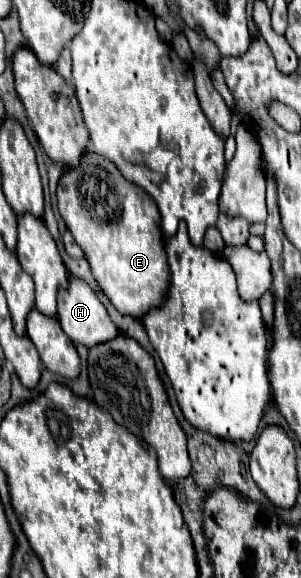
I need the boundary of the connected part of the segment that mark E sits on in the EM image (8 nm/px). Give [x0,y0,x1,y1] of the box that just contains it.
[57,153,171,319]

